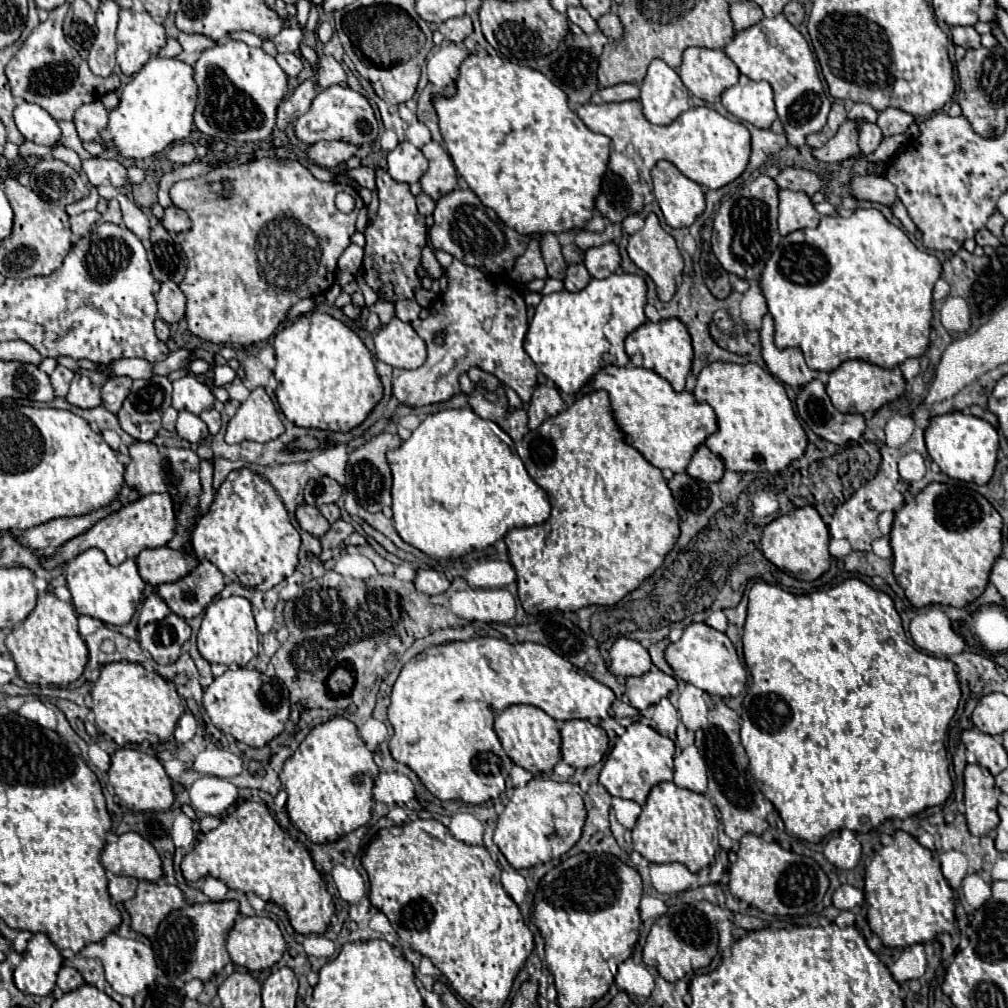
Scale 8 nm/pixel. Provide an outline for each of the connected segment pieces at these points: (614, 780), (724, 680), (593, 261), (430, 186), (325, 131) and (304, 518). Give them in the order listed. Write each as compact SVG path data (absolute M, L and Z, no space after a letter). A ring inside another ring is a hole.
M632 723L624 735L618 737L614 749L610 751L602 771L600 771L600 783L612 797L622 797L636 801L640 805L646 803L646 797L650 789L662 781L672 781L674 773L674 743L656 733L652 727L642 725L642 723Z
M690 623L684 629L684 635L680 637L680 641L668 645L666 661L682 681L696 685L708 695L738 697L746 687L748 675L736 655L734 645L724 633L708 627L706 623Z
M606 243L586 251L586 269L594 279L606 279L620 267L620 251L616 243Z
M430 141L428 145L422 147L422 155L428 159L428 171L420 179L422 193L438 201L440 197L456 189L458 183L456 167L440 143Z
M332 85L324 89L312 103L312 107L298 117L294 125L294 133L298 141L306 145L314 145L318 141L346 141L356 147L372 145L378 139L378 121L372 105L364 95L350 87Z
M306 503L300 505L296 509L296 519L298 519L300 527L306 533L310 533L312 537L322 537L330 529L330 523L324 519L324 515L314 505L306 505Z

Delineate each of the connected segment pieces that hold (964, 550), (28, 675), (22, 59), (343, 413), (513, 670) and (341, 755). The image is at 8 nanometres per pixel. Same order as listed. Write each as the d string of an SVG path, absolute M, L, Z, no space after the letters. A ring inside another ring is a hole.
M930 483L896 513L890 543L894 549L894 577L914 607L966 607L984 593L990 569L1002 553L1002 517L978 491L966 485Z
M40 593L34 611L20 629L12 629L6 635L4 645L18 667L18 675L34 685L68 685L84 673L88 663L88 647L78 633L76 609L54 593Z
M65 3L62 7L50 11L48 19L40 23L30 37L22 43L22 47L16 51L16 55L10 59L6 67L8 81L12 85L12 95L16 99L24 99L28 103L36 103L42 109L46 109L56 121L70 121L74 117L74 111L90 101L98 101L108 91L116 91L120 87L118 75L112 75L108 79L96 77L88 63L74 51L66 39L64 39L63 22L70 7Z
M328 313L300 315L274 337L278 381L276 401L282 413L300 427L324 431L350 431L360 425L382 399L382 383L372 353L362 339Z
M476 637L472 641L436 645L410 659L392 687L388 721L394 727L394 735L390 739L390 753L394 761L408 765L434 797L478 805L496 799L504 791L504 781L512 767L492 727L496 713L508 705L526 703L540 707L556 721L586 719L596 722L609 715L614 700L612 689L540 643L512 645L494 637Z
M334 717L314 727L300 743L296 753L284 763L280 773L282 787L288 793L286 809L290 821L312 843L336 841L352 833L370 821L374 807L374 777L378 777L374 753L366 749L352 721Z

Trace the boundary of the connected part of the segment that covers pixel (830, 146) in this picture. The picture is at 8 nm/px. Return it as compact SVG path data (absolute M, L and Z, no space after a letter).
M850 119L820 149L812 149L814 159L822 161L822 163L828 163L828 165L842 163L844 159L858 157L860 153L862 151L858 149L858 123L850 121Z

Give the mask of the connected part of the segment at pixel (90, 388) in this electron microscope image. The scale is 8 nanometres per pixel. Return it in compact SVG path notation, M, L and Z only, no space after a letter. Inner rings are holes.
M76 373L72 379L72 385L70 385L70 391L66 395L66 401L76 407L82 407L82 409L98 407L102 403L100 401L100 387L94 385L88 377Z

